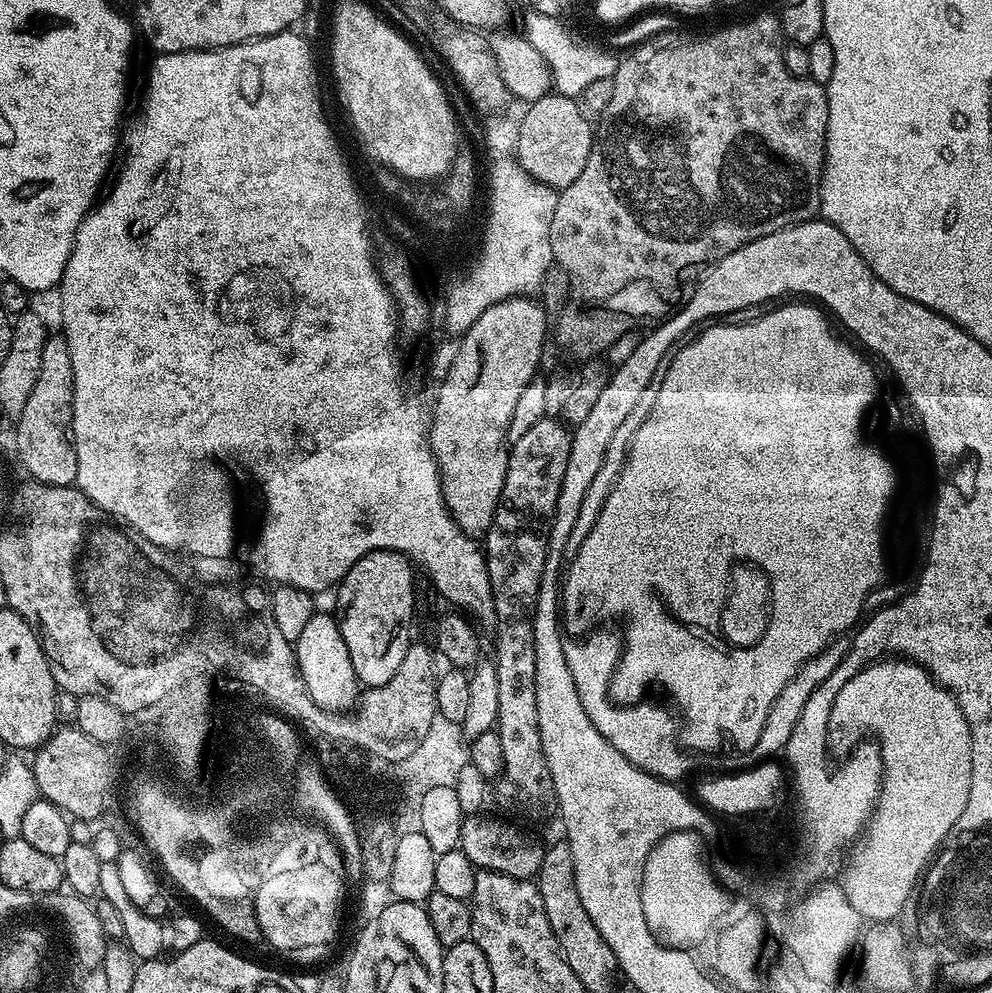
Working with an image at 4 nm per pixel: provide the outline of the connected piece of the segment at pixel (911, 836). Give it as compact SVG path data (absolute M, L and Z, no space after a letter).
M881 658L867 664L860 674L856 674L856 680L840 692L835 712L832 720L836 720L836 724L864 724L864 728L876 728L880 736L884 736L882 730L886 730L886 724L878 726L870 722L888 722L888 738L884 738L884 745L879 748L884 759L880 801L867 825L864 849L849 866L842 879L842 887L848 903L857 914L864 914L866 920L889 916L895 921L907 906L908 899L911 896L913 899L918 881L944 839L953 835L958 818L962 818L962 810L966 810L972 773L970 726L951 692L943 688L922 665L907 658Z

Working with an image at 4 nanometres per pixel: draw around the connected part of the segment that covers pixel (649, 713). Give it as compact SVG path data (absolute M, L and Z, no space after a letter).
M608 626L589 631L592 633L582 637L577 644L568 642L564 645L566 664L574 674L574 686L578 690L578 698L582 698L582 708L586 710L590 722L594 722L594 728L602 734L602 738L606 738L606 742L610 742L610 746L614 746L632 765L660 780L678 782L684 774L684 754L680 750L682 732L677 717L674 712L672 717L671 710L660 704L620 704L612 699L612 675L624 652L624 642L620 632L611 632L604 627Z

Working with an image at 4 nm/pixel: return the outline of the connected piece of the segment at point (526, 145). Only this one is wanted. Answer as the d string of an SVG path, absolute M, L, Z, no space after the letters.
M549 94L529 103L519 131L516 161L519 168L548 188L570 186L586 166L594 139L594 124L568 96Z

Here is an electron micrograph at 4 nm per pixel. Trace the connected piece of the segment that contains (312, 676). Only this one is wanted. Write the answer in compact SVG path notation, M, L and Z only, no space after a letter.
M317 610L302 629L294 647L298 670L306 682L306 690L310 690L310 698L329 710L347 709L357 699L358 681L354 662L350 662L350 650L346 650L346 638L342 638L340 622L335 615L327 616L324 610Z

